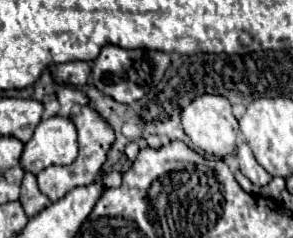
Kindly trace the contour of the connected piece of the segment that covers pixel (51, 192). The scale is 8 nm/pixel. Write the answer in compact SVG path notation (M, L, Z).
M82 107L82 113L78 117L70 117L78 129L78 145L80 145L80 153L78 159L68 165L68 167L48 167L44 171L38 173L38 187L40 191L50 199L50 201L60 201L66 193L70 193L76 187L84 187L94 183L102 163L106 161L106 151L110 149L112 141L114 141L114 131L110 129L110 125L100 117L94 115L94 111L90 111L90 107Z

